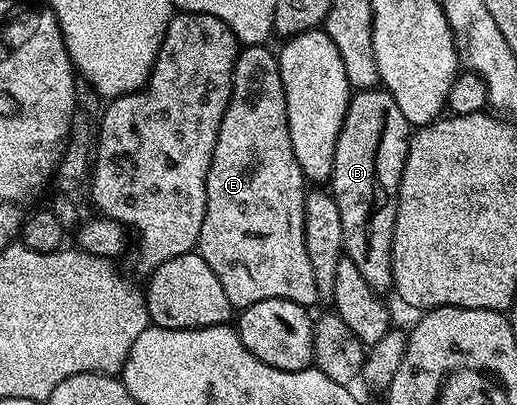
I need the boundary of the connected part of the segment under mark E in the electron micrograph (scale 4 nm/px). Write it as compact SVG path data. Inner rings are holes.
M264 44L261 46L243 46L239 51L237 60L235 61L235 71L233 72L233 80L231 81L231 95L229 96L229 104L225 108L225 116L221 120L221 128L217 132L217 140L213 148L213 156L209 164L209 172L207 173L207 203L205 204L205 220L201 224L201 232L199 233L199 244L197 253L203 257L205 264L209 264L209 268L213 268L213 276L217 276L217 280L221 280L221 288L225 288L225 296L229 296L232 307L246 308L257 304L261 300L269 300L270 298L284 298L290 302L296 302L299 306L308 308L314 307L314 302L320 301L319 293L317 292L317 276L313 276L313 264L309 264L309 252L305 252L305 200L307 199L308 187L305 185L305 179L301 172L301 164L297 164L297 156L293 156L293 144L289 140L289 124L287 123L287 105L285 104L285 88L281 84L281 68L279 60L274 49L270 50L270 45Z

